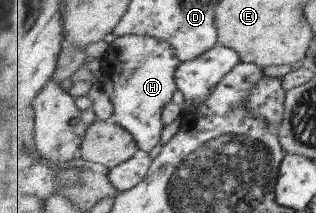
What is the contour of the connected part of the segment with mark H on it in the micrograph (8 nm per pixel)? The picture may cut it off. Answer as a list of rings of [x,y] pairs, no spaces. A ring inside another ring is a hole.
[[[135,34],[119,36],[114,42],[108,44],[101,63],[102,74],[105,75],[102,85],[114,103],[113,121],[127,128],[127,131],[134,135],[141,150],[146,153],[151,151],[153,147],[157,147],[161,143],[164,126],[162,115],[166,105],[173,99],[173,93],[179,90],[176,72],[183,61],[180,60],[176,49],[167,40]]]

